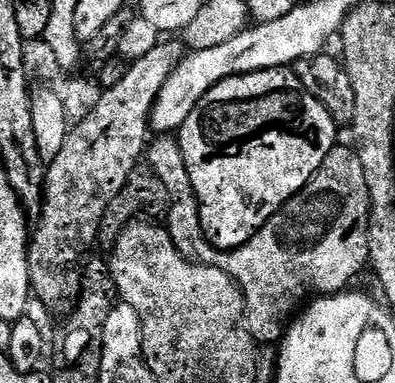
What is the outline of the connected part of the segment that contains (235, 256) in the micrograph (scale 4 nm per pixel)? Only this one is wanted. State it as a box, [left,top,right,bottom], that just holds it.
[147,137,369,344]

